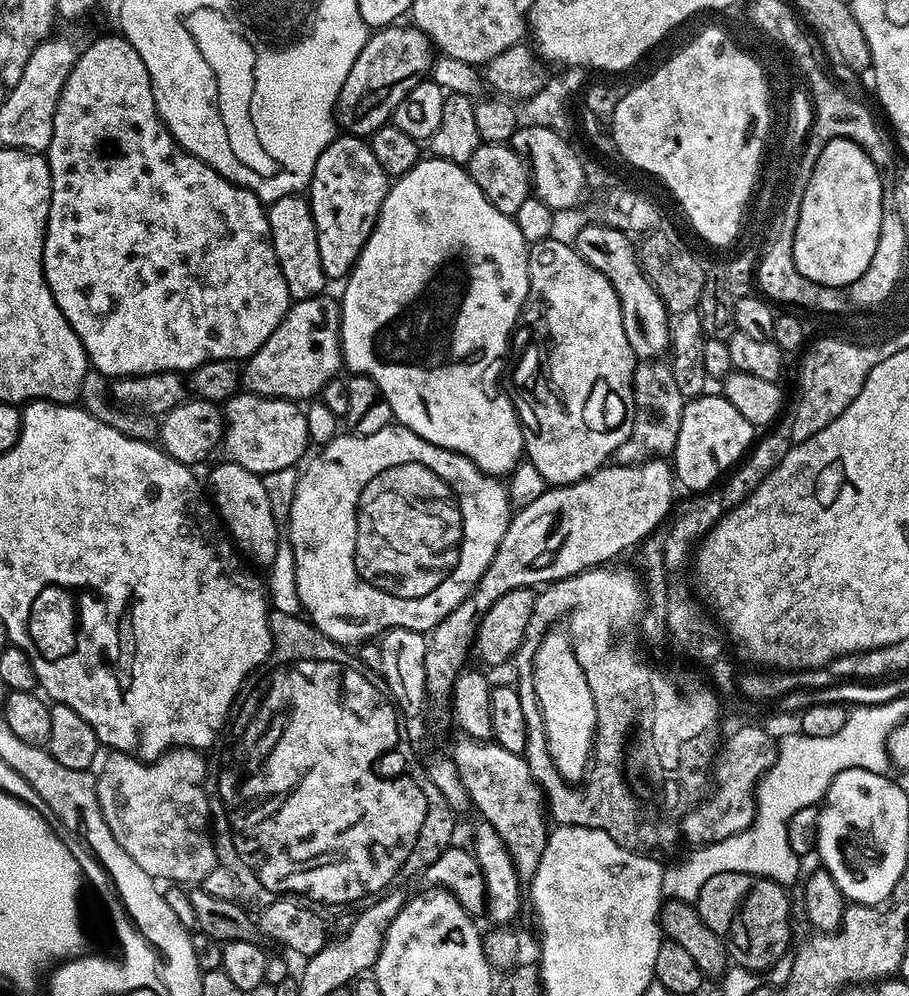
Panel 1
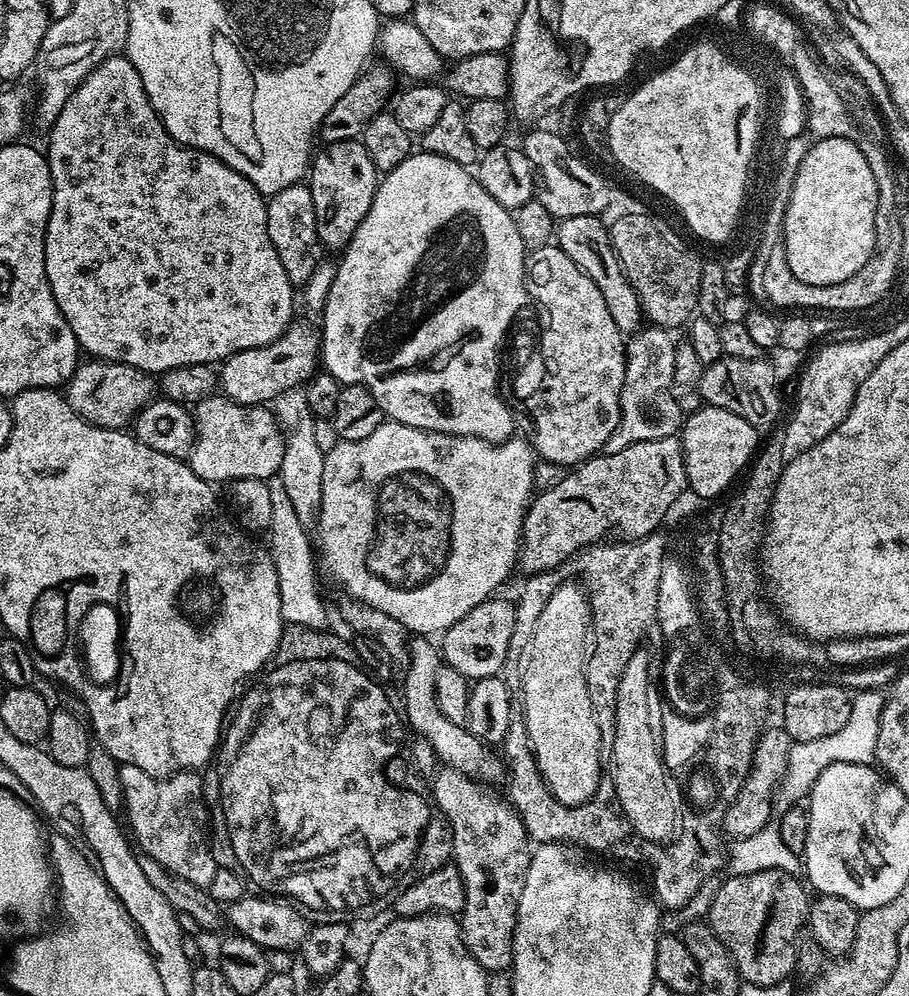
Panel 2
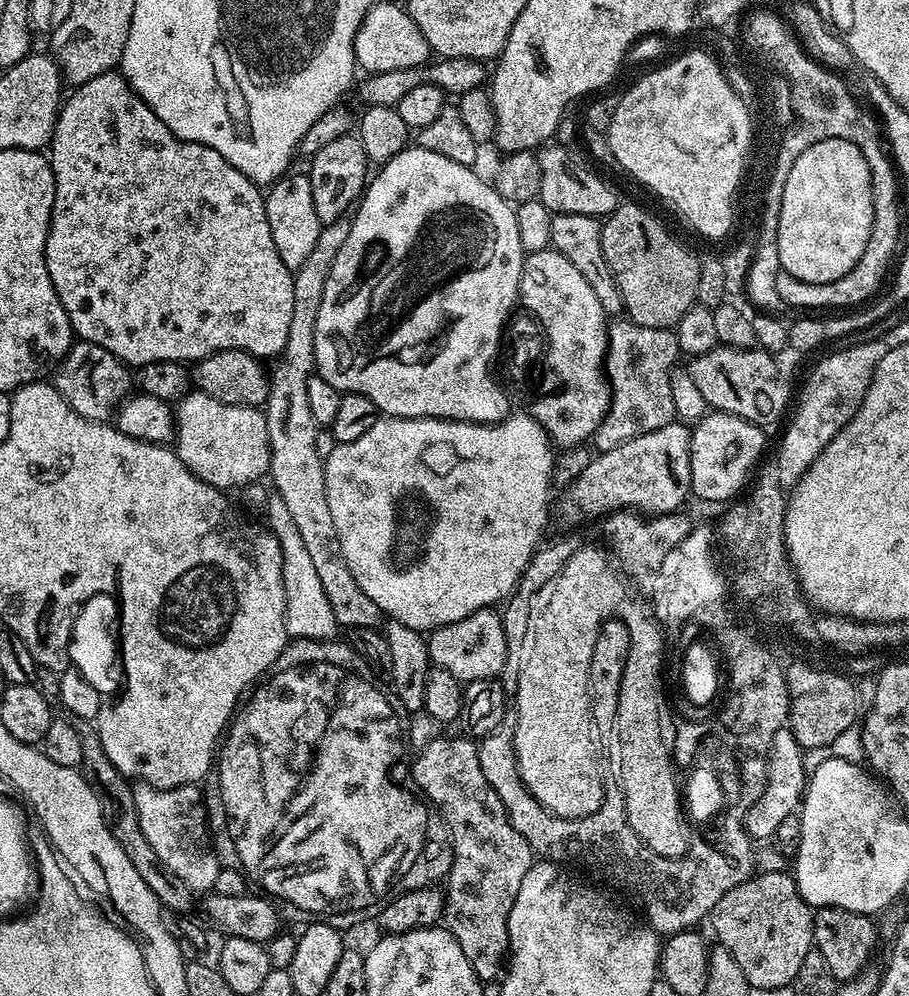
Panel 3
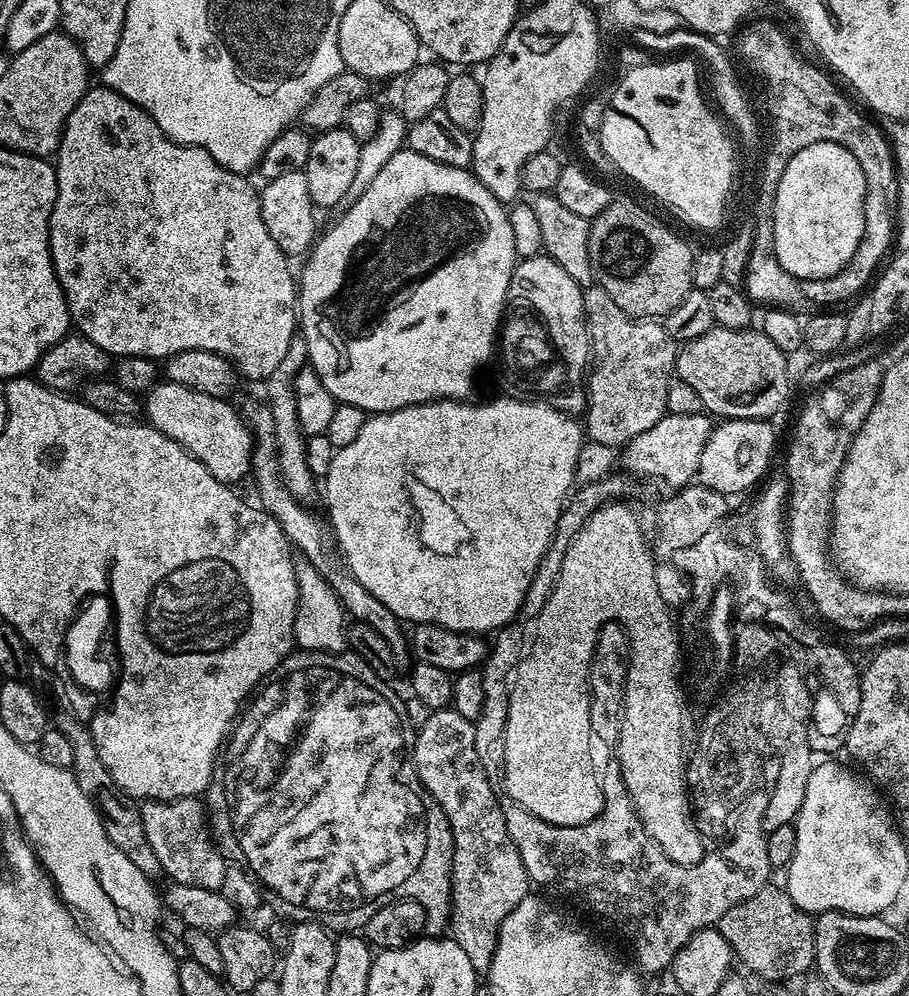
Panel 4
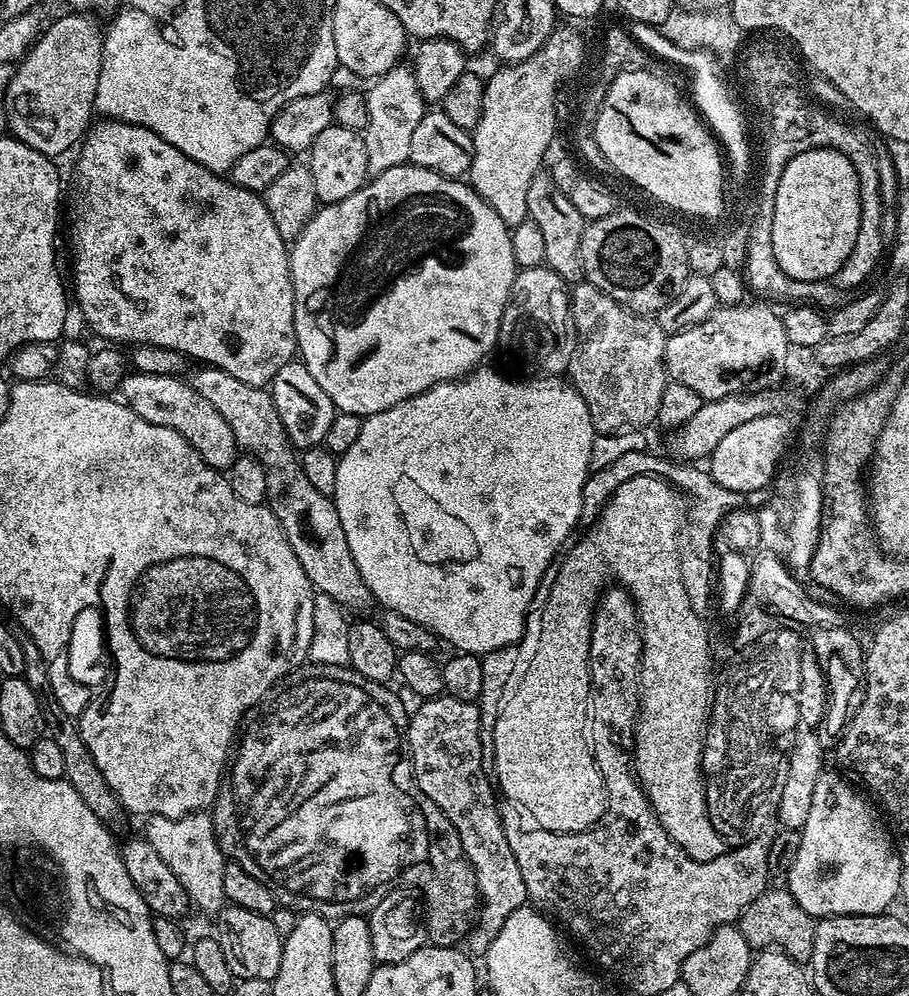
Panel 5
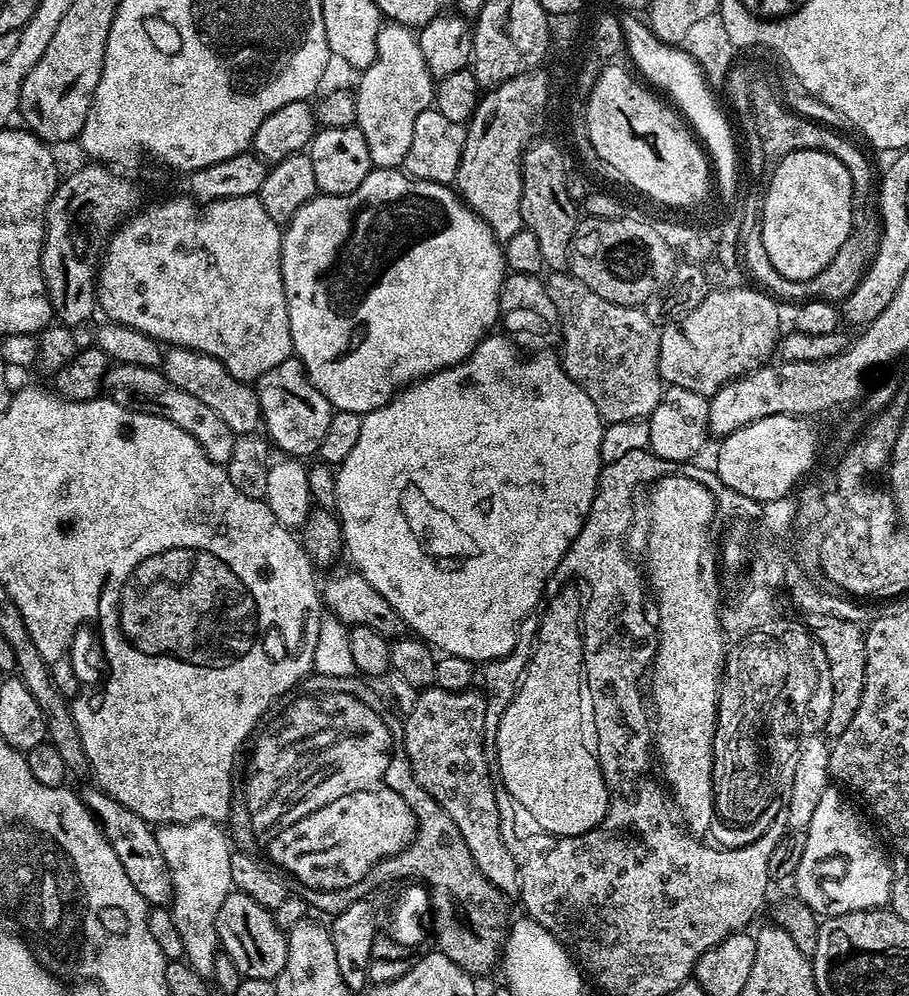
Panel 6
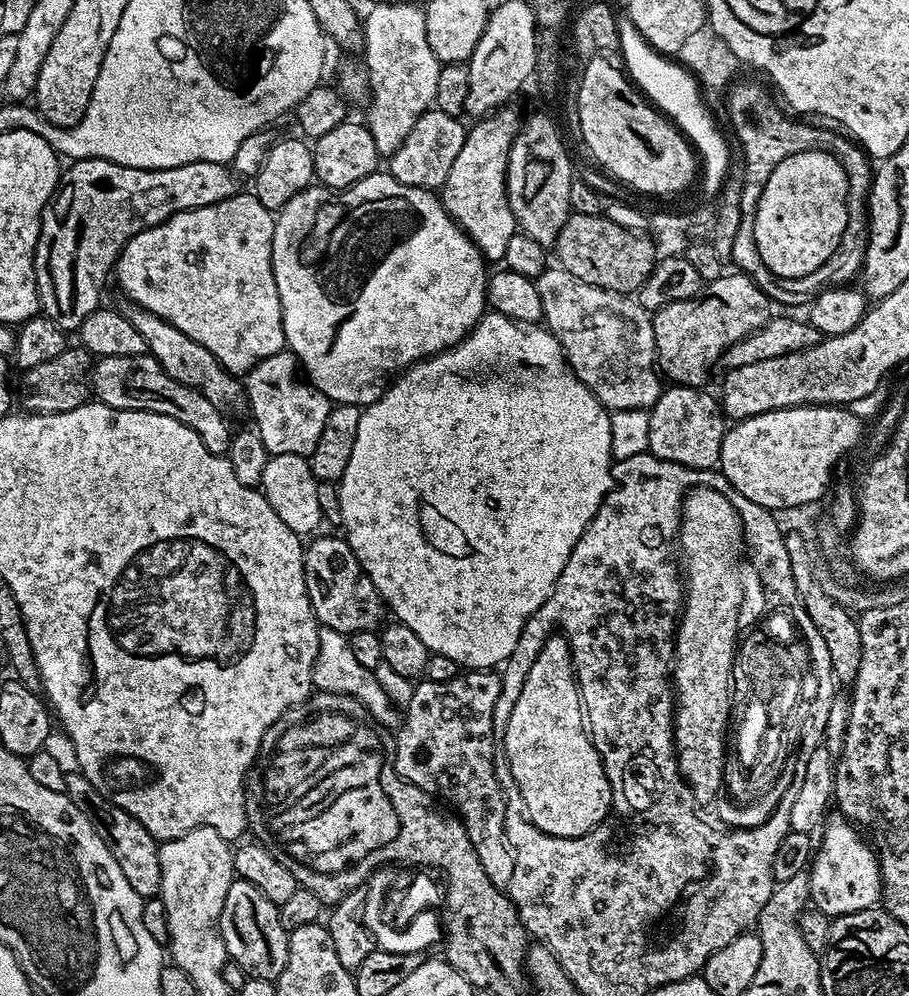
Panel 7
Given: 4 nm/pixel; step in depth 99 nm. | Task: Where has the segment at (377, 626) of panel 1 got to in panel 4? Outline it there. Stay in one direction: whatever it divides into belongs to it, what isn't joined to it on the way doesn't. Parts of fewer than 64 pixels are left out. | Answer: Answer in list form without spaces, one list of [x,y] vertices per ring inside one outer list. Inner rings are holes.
[[[500,394],[497,400],[488,400],[485,404],[472,403],[431,400],[429,404],[415,404],[393,412],[369,415],[358,438],[354,438],[350,446],[336,450],[334,462],[330,462],[330,470],[322,477],[322,494],[324,490],[324,500],[328,503],[326,520],[343,563],[352,576],[362,582],[362,586],[366,586],[366,590],[400,617],[401,621],[413,620],[411,623],[416,626],[430,624],[450,632],[492,634],[504,625],[513,623],[517,619],[516,615],[521,615],[525,607],[539,563],[554,538],[559,516],[563,514],[566,501],[574,488],[576,463],[582,443],[582,424],[567,411],[540,400]]]

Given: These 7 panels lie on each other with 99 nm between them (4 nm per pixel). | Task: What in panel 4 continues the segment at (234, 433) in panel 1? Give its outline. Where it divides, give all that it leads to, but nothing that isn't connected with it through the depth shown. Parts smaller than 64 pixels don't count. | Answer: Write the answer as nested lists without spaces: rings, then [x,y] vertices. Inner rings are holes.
[[[160,382],[147,393],[146,420],[151,427],[165,432],[171,440],[178,442],[178,446],[185,448],[194,459],[202,462],[202,466],[206,466],[206,470],[210,470],[210,474],[214,474],[218,482],[236,486],[243,476],[247,477],[252,471],[254,437],[244,423],[244,417],[228,403],[227,399],[202,394],[186,386]]]

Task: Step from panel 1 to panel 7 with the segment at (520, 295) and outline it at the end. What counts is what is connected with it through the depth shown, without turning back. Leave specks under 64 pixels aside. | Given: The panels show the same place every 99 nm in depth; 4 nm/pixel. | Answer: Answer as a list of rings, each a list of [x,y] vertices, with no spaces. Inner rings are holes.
[[[387,171],[371,172],[362,182],[343,190],[323,186],[310,186],[281,208],[275,217],[276,229],[272,243],[272,269],[274,282],[278,282],[278,298],[282,302],[284,339],[287,347],[300,361],[308,383],[313,384],[330,402],[336,404],[373,404],[390,383],[390,377],[420,360],[427,360],[440,352],[460,343],[480,321],[486,311],[489,269],[483,254],[476,249],[476,243],[467,232],[453,220],[444,208],[444,201],[435,191],[399,184]]]

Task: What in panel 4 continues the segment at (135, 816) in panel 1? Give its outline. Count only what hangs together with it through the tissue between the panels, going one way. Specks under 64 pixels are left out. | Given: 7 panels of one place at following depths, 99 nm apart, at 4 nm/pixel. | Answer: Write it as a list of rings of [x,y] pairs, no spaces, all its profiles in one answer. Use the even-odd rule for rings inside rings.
[[[194,796],[181,800],[153,800],[143,805],[142,822],[146,826],[146,838],[154,854],[158,854],[158,862],[164,867],[164,876],[169,881],[219,890],[226,860],[212,845],[200,802]]]

